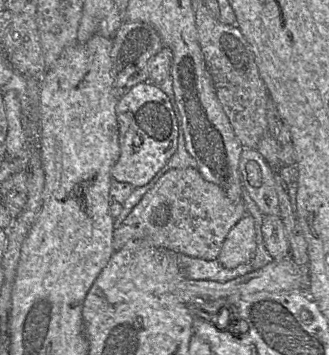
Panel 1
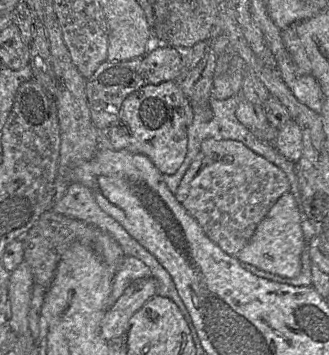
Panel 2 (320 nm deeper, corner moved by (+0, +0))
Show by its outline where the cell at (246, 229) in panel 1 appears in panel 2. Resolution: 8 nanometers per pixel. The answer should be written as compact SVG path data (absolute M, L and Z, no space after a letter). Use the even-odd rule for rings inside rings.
M289 192L281 196L258 224L252 238L236 255L240 263L251 264L261 270L285 278L293 278L302 270L301 254L305 245L303 213Z

